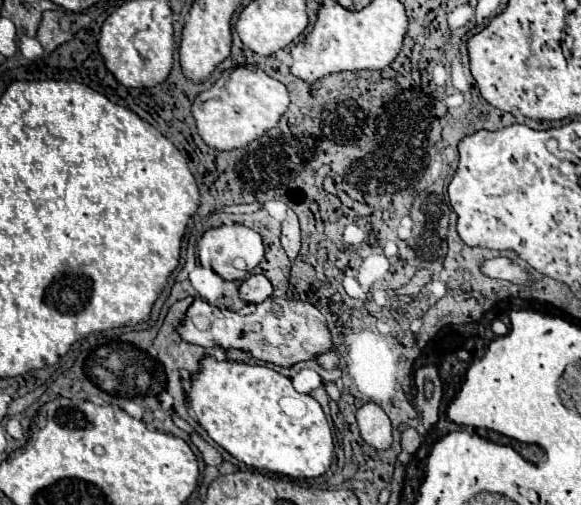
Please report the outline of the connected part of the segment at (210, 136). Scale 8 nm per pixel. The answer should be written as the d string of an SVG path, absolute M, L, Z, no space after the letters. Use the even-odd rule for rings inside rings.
M236 66L224 70L214 86L196 96L192 104L192 116L196 120L198 134L214 150L244 148L248 142L274 128L280 116L288 110L290 96L282 82L270 78L256 66Z

